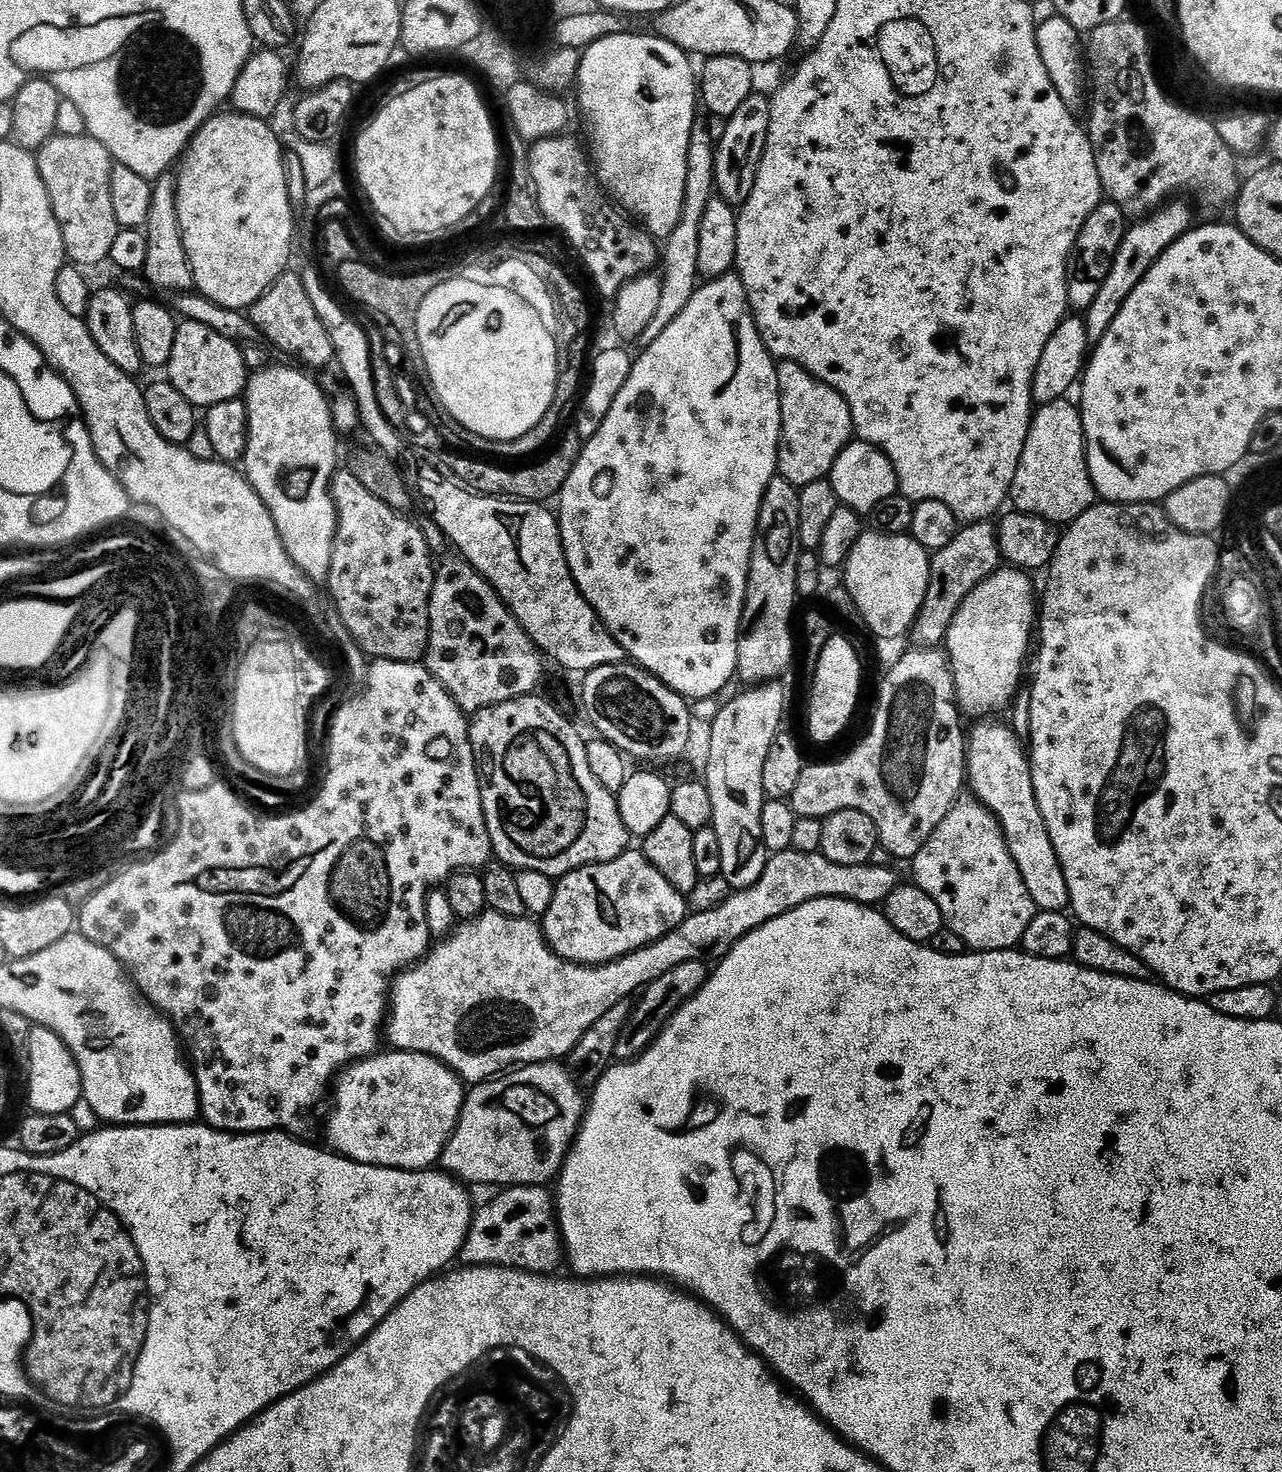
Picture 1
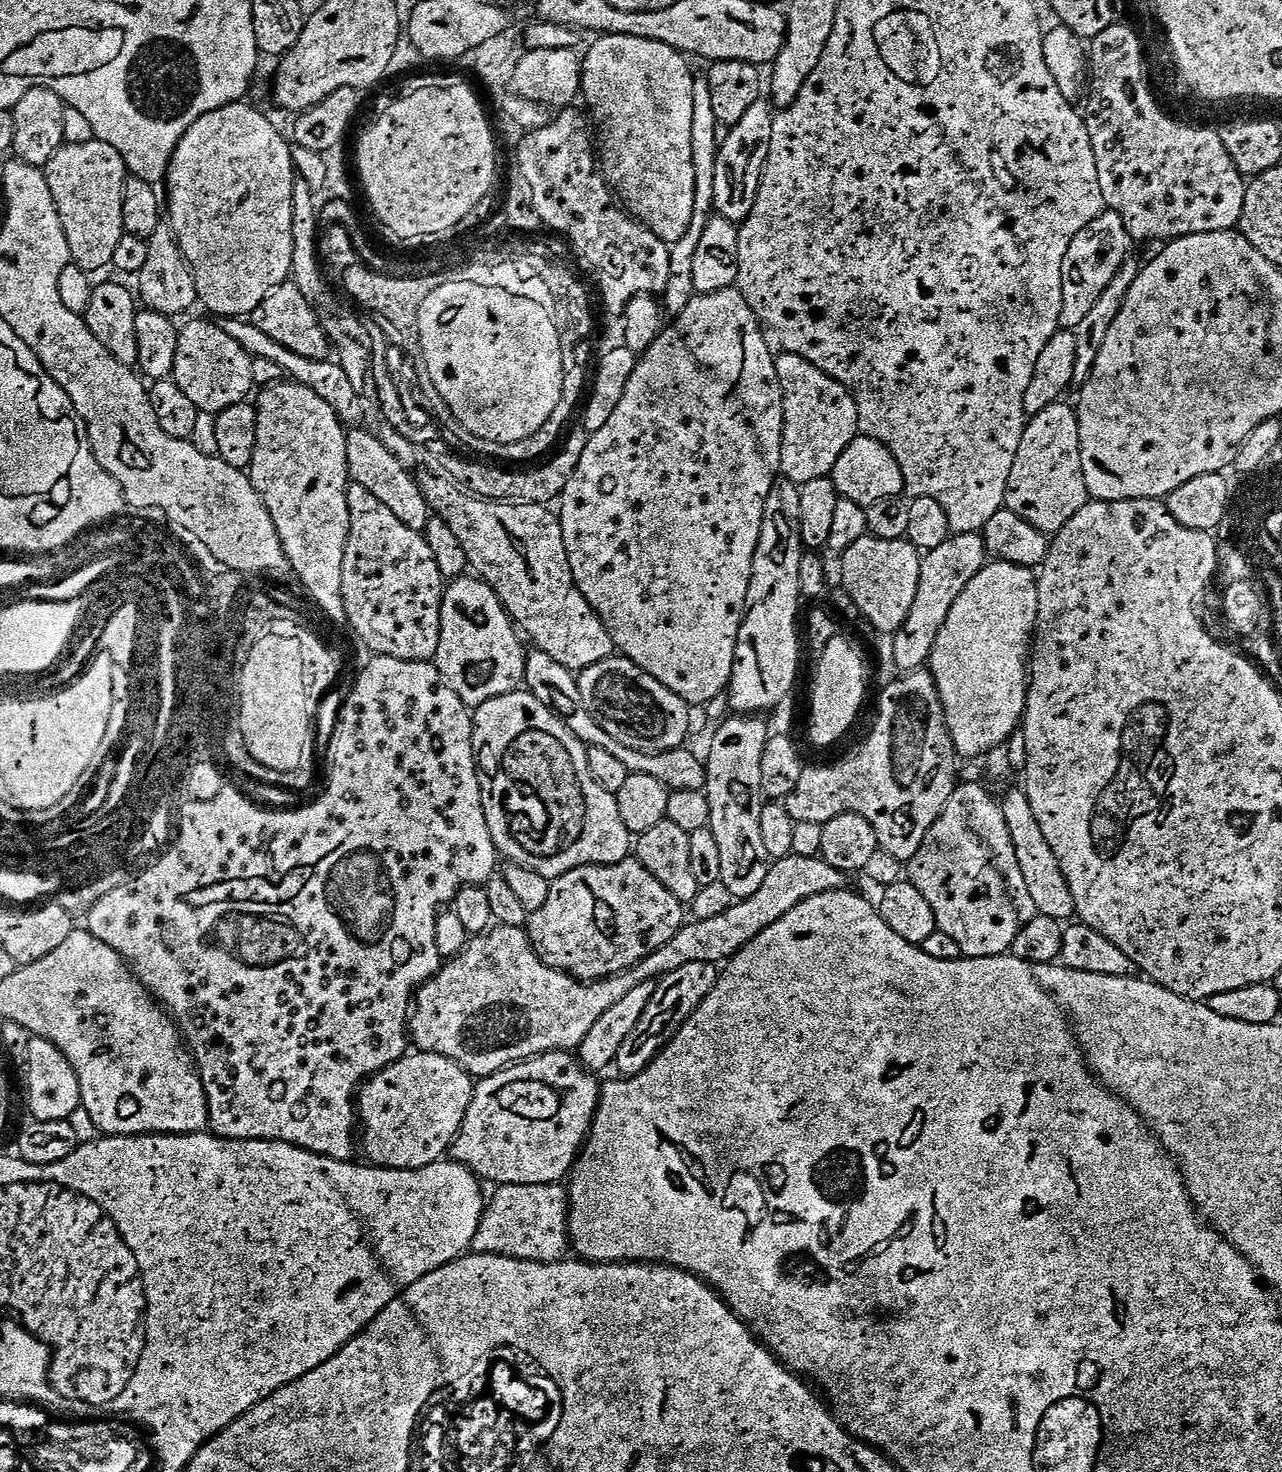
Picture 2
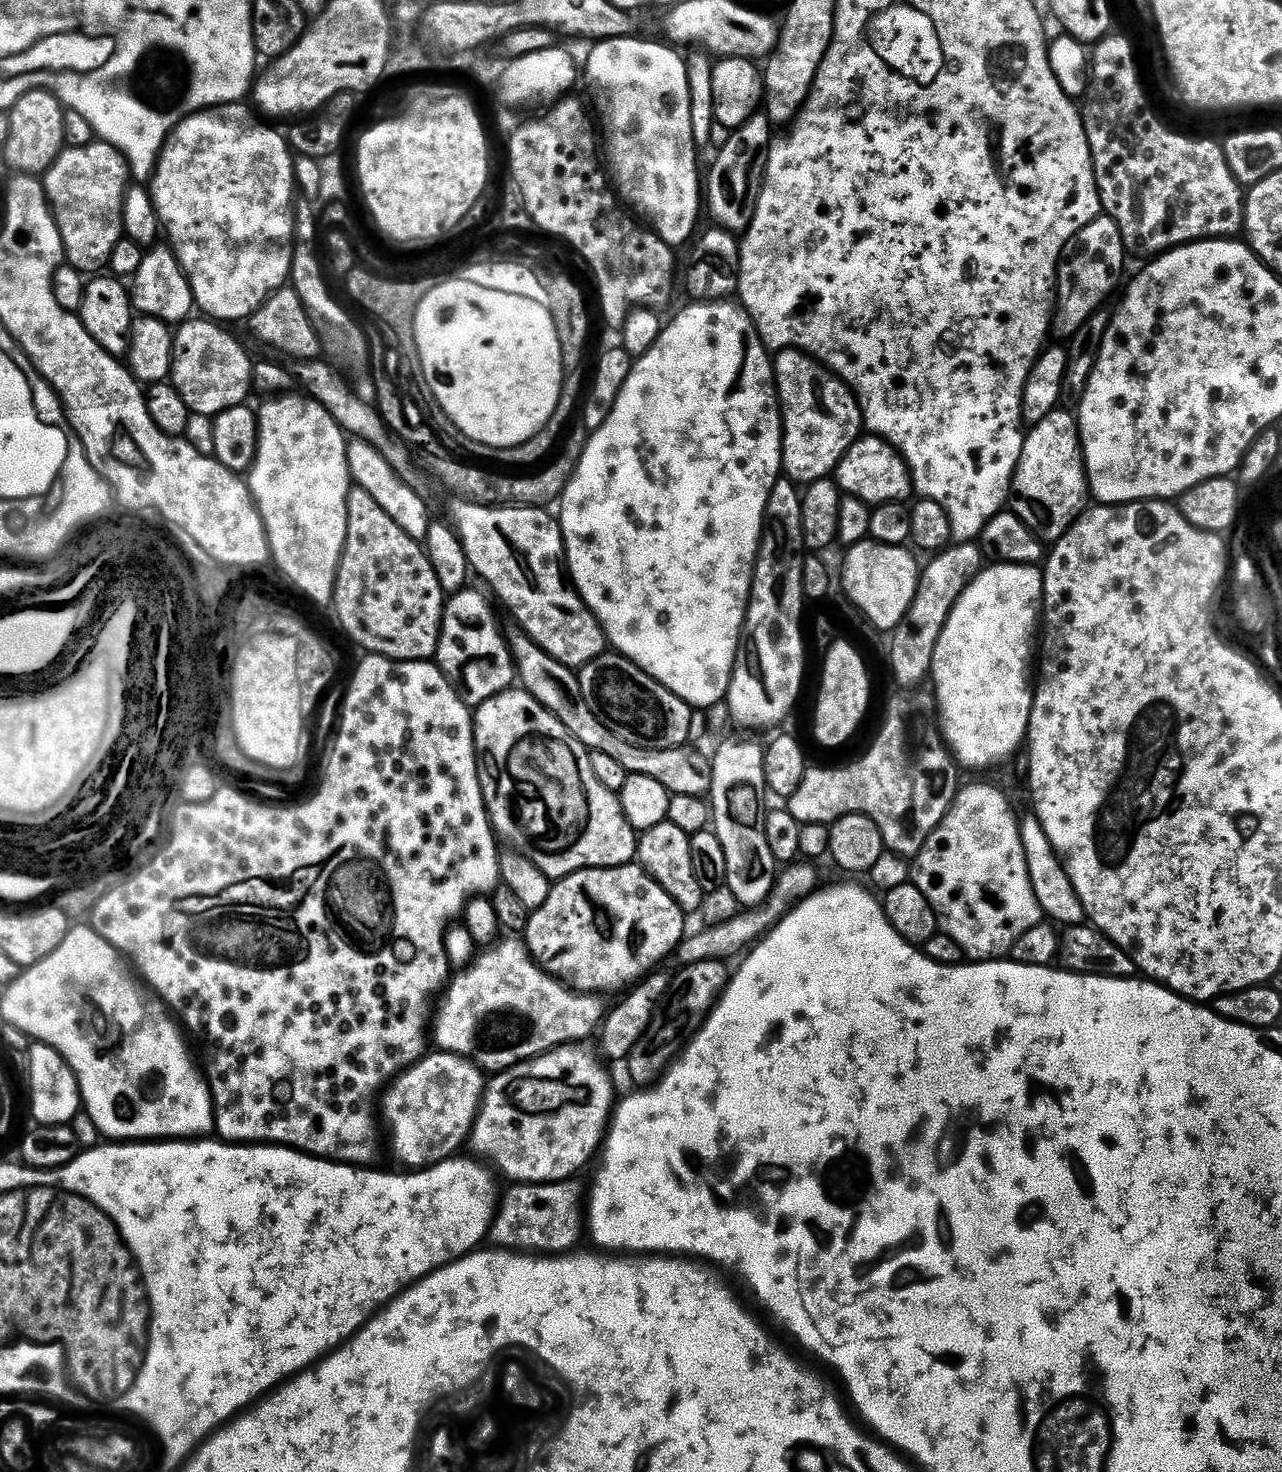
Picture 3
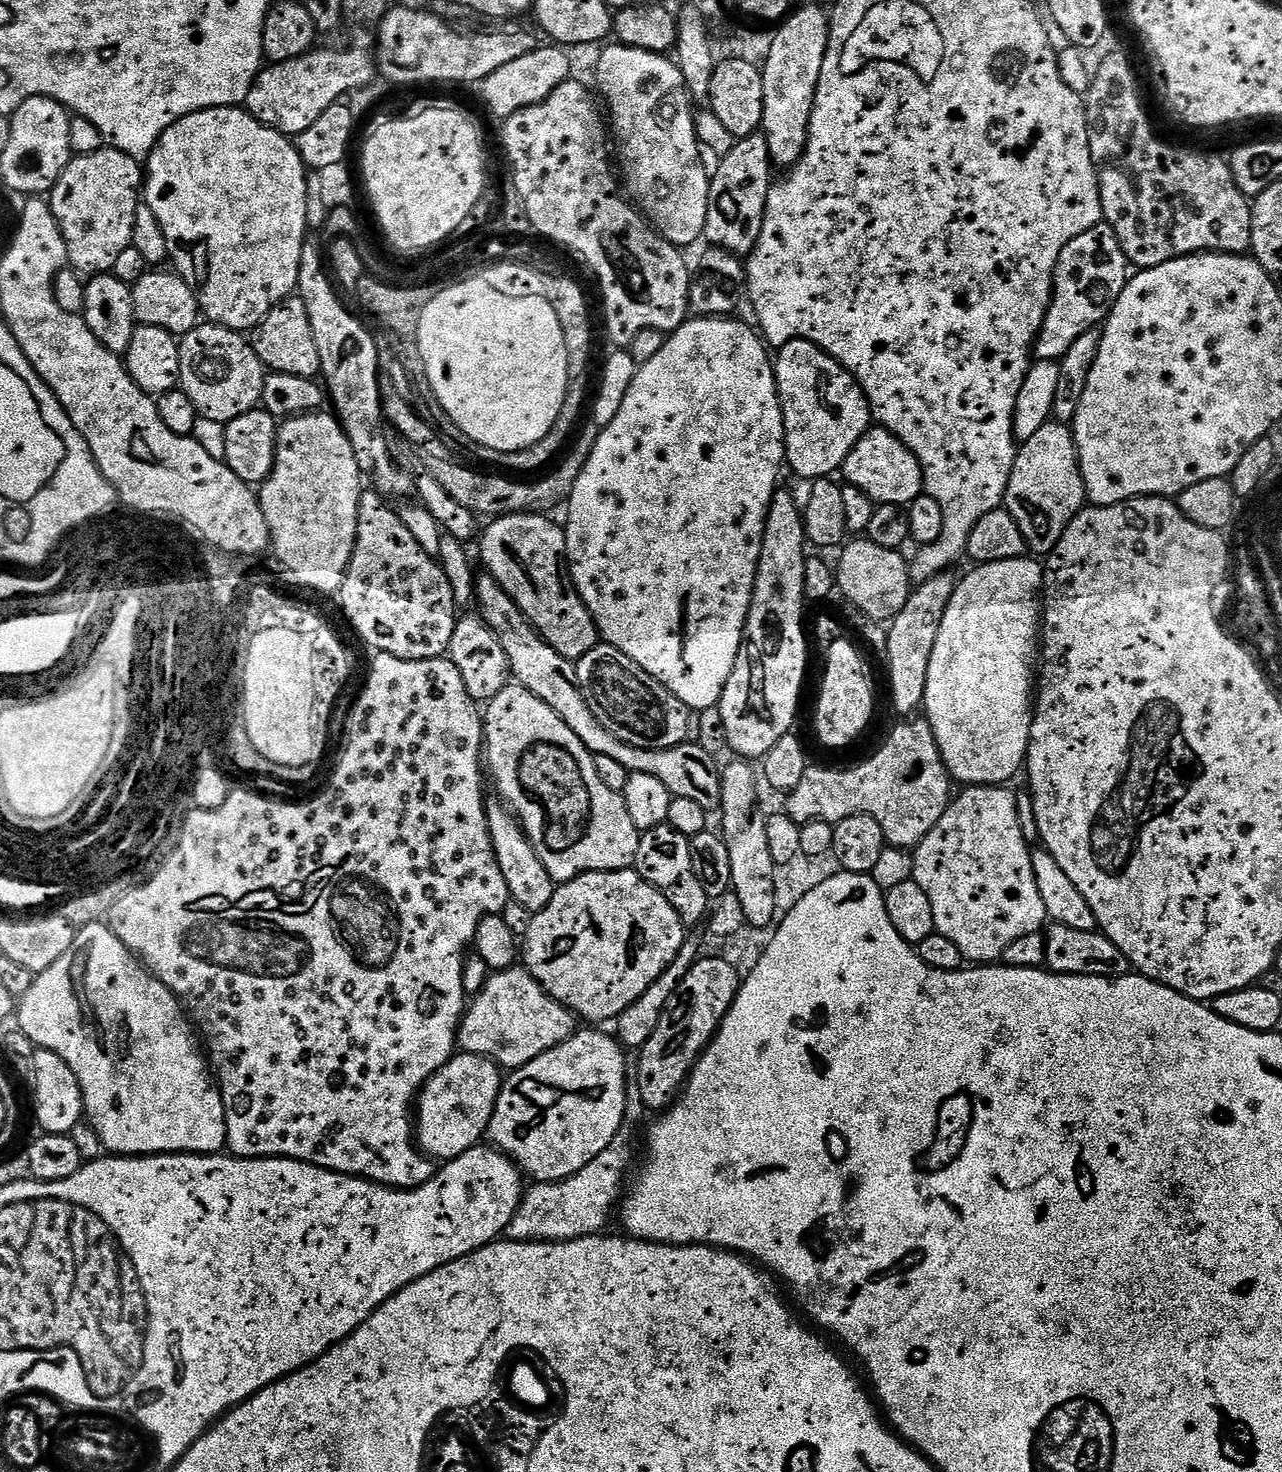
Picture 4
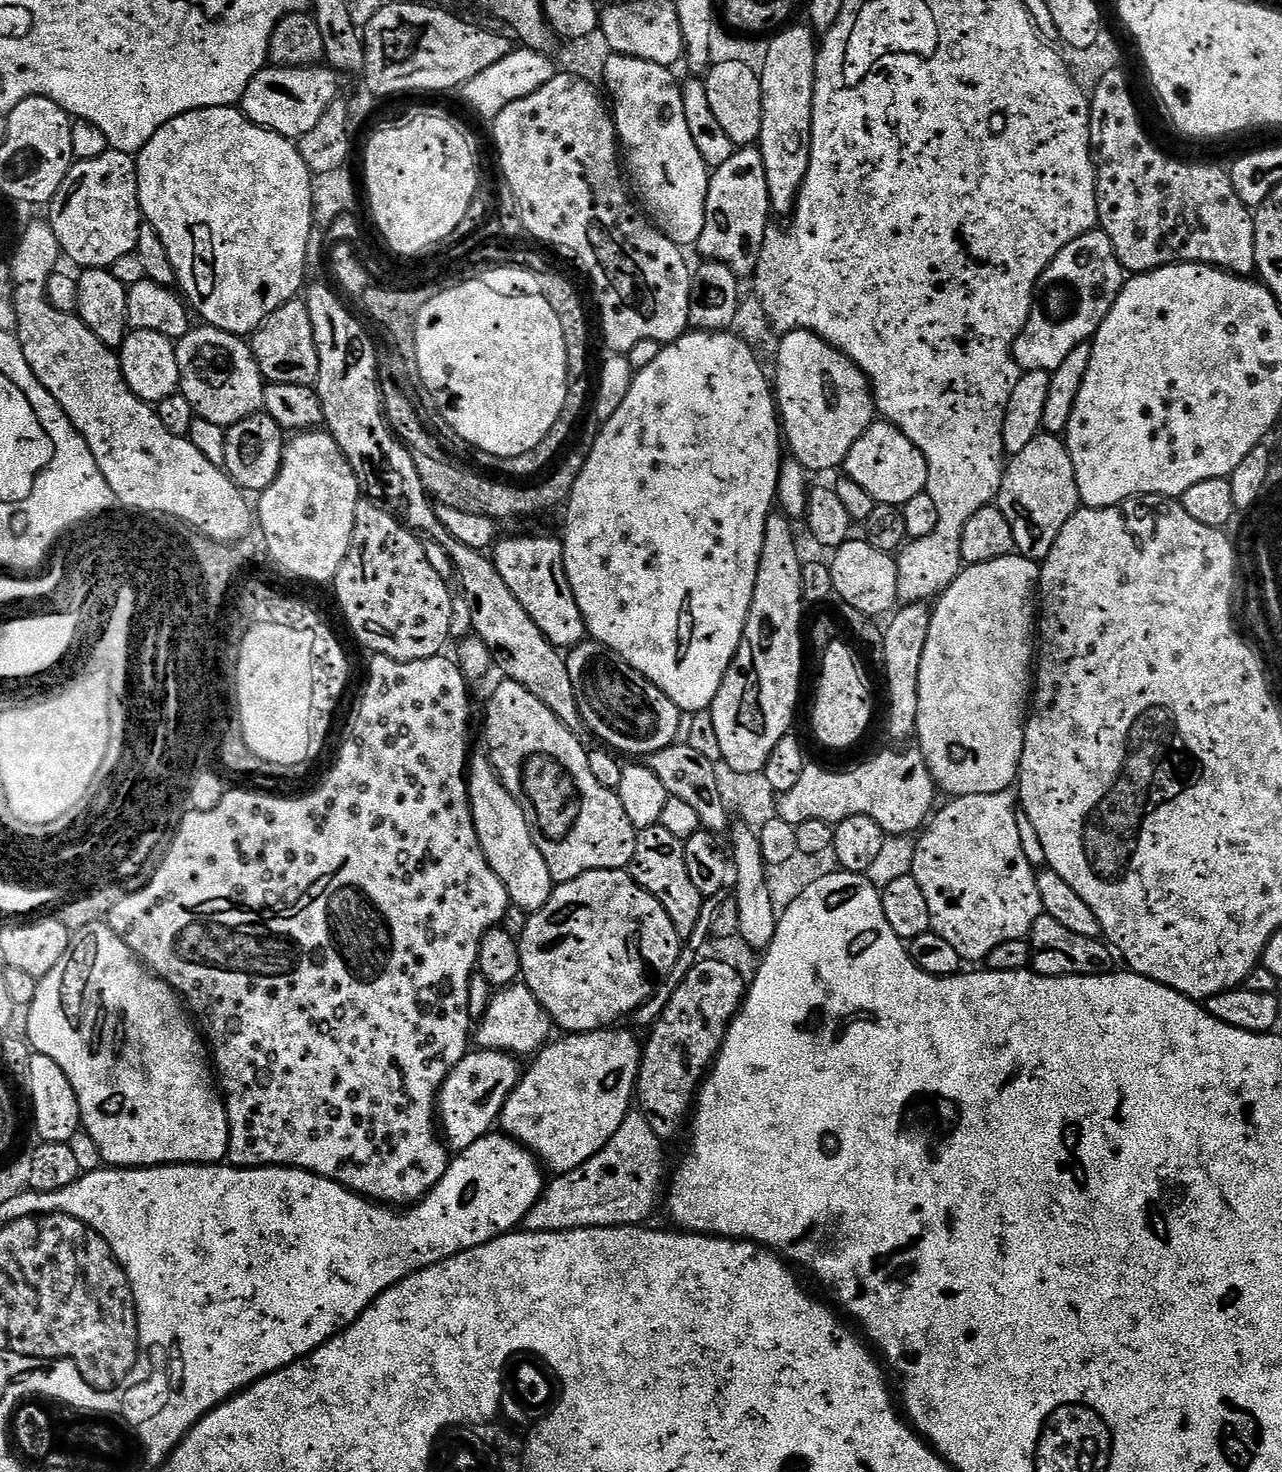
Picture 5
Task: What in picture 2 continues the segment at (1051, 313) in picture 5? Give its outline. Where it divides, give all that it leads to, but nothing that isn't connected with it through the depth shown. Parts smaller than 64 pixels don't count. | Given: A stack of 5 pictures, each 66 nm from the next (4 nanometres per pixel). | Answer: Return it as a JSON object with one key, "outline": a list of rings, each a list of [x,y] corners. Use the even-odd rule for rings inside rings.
{"outline":[[[1101,212],[1090,226],[1078,230],[1074,234],[1074,242],[1070,242],[1070,250],[1066,250],[1066,258],[1062,258],[1062,314],[1060,323],[1065,329],[1075,330],[1087,318],[1090,310],[1098,303],[1098,298],[1106,294],[1106,286],[1114,282],[1118,270],[1129,259],[1128,247],[1134,241],[1126,234],[1126,226],[1116,212]]]}

